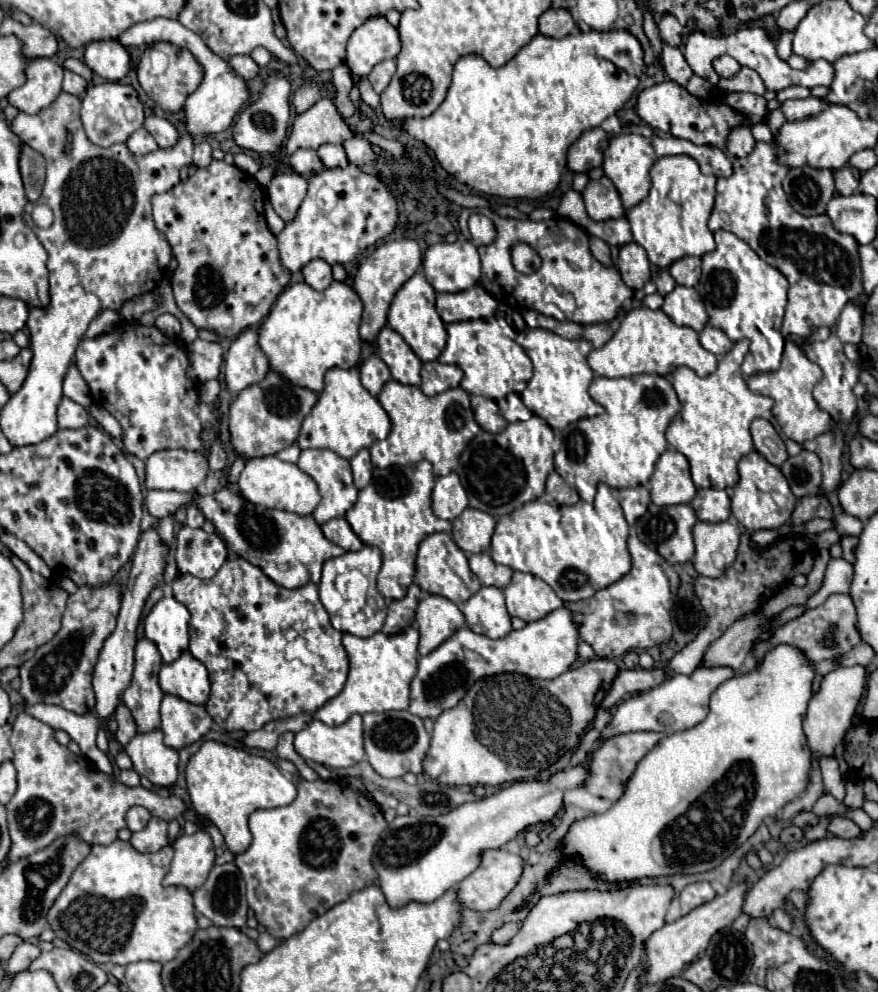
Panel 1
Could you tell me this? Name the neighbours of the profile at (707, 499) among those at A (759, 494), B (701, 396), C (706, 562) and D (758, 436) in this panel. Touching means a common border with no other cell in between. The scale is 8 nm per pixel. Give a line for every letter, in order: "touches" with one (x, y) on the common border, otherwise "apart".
A: touches (729, 502)
B: touches (713, 488)
C: touches (712, 522)
D: apart

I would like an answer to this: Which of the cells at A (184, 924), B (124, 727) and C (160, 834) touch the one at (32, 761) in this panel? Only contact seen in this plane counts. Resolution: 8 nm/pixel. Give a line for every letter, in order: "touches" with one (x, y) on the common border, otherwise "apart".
A: touches (105, 844)
B: apart
C: touches (160, 818)

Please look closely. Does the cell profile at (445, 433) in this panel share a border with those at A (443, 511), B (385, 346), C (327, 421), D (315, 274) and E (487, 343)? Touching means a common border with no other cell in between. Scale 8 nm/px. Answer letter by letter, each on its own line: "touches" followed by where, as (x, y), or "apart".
A: touches (446, 474)
B: touches (404, 383)
C: touches (390, 422)
D: apart
E: touches (465, 390)

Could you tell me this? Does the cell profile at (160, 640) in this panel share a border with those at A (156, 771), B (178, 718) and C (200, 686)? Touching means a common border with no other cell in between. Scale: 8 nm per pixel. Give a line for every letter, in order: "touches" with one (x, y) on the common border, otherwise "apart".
A: apart
B: apart
C: touches (176, 658)

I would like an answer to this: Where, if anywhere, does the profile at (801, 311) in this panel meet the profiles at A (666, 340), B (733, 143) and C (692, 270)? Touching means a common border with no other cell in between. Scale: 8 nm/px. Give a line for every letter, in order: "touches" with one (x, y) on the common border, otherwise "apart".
A: apart
B: touches (747, 154)
C: apart

